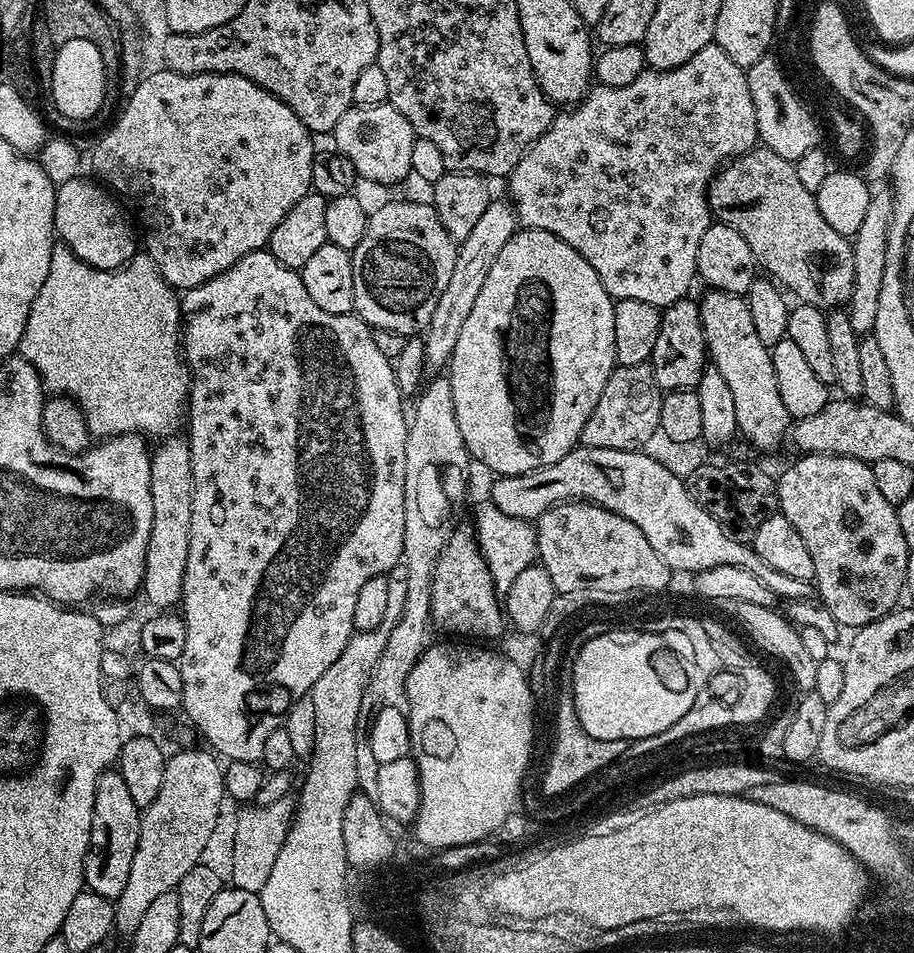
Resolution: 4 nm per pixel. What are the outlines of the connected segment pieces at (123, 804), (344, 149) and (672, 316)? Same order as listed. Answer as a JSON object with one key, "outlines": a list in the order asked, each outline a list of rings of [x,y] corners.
{"outlines":[[[[105,770],[98,778],[94,790],[88,857],[84,860],[87,891],[114,902],[122,894],[122,890],[126,890],[126,878],[130,878],[130,866],[134,863],[134,850],[138,850],[141,815],[142,810],[134,802],[120,771]]],[[[393,104],[378,106],[351,107],[338,118],[330,133],[336,139],[334,148],[353,163],[357,177],[361,181],[373,180],[376,184],[396,184],[399,180],[409,179],[412,167],[410,154],[417,140],[416,131],[402,118],[402,114]]],[[[685,298],[663,309],[658,326],[658,339],[652,351],[652,373],[654,382],[665,393],[696,389],[706,370],[710,357],[704,341],[704,330],[700,321],[700,305],[695,299]]]]}

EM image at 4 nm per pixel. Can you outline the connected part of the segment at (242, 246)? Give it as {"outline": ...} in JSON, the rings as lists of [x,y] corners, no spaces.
{"outline":[[[167,70],[159,71],[160,72],[152,72],[149,76],[147,73],[147,75],[141,79],[140,83],[131,89],[129,96],[132,97],[129,98],[128,105],[124,108],[124,113],[113,122],[112,129],[97,142],[96,149],[92,152],[92,164],[96,167],[97,174],[95,173],[95,175],[99,177],[116,196],[123,198],[132,208],[133,206],[136,207],[136,210],[134,209],[135,219],[138,221],[140,228],[141,226],[144,227],[144,238],[142,234],[143,251],[152,259],[154,266],[162,274],[162,278],[165,282],[174,289],[187,290],[194,286],[202,286],[202,282],[210,282],[210,278],[222,274],[222,270],[230,270],[230,266],[234,266],[234,262],[238,262],[238,258],[246,258],[246,254],[259,252],[267,245],[270,234],[274,234],[274,226],[278,226],[278,222],[282,222],[282,218],[286,218],[286,214],[290,214],[290,210],[294,210],[294,206],[298,206],[298,202],[302,202],[302,198],[312,187],[311,168],[312,157],[314,155],[312,140],[314,140],[314,136],[313,133],[309,132],[308,127],[300,121],[298,114],[294,114],[294,110],[290,110],[290,106],[286,106],[286,102],[282,102],[274,94],[270,94],[270,90],[266,90],[262,86],[250,82],[250,78],[242,78],[238,74],[218,74],[217,72],[207,72],[206,74],[178,74],[177,72],[169,72]]]}

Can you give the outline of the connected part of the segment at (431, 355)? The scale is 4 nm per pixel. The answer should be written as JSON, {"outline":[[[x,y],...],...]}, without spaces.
{"outline":[[[496,198],[486,208],[482,217],[478,218],[477,225],[470,230],[469,237],[459,243],[449,283],[442,290],[442,295],[438,298],[437,305],[434,306],[432,318],[422,334],[426,346],[426,364],[431,369],[432,367],[443,369],[451,361],[454,346],[458,342],[458,335],[462,332],[462,325],[466,322],[467,315],[471,313],[471,307],[474,306],[483,283],[486,282],[490,267],[517,228],[515,208],[509,201]]]}

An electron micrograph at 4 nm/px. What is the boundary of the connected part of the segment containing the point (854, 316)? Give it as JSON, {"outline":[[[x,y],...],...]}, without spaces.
{"outline":[[[880,186],[873,191],[870,207],[866,209],[866,219],[858,226],[852,240],[854,254],[854,290],[848,300],[846,311],[850,326],[861,338],[875,333],[878,318],[878,297],[882,290],[882,278],[886,274],[886,246],[888,245],[888,227],[892,221],[892,189]]]}

